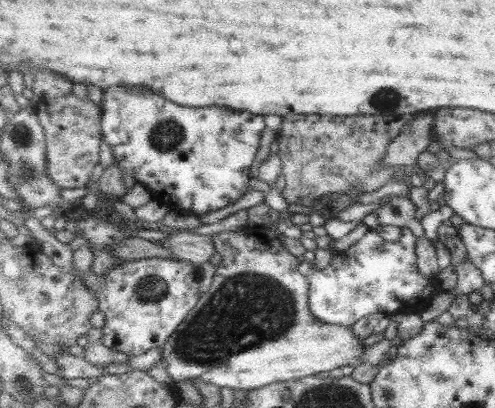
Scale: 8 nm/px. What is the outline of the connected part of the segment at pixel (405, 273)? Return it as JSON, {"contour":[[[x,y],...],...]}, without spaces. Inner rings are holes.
{"contour":[[[407,227],[400,231],[397,242],[390,243],[381,239],[377,230],[370,230],[349,250],[337,253],[323,269],[317,269],[313,261],[300,263],[303,275],[310,281],[311,313],[319,321],[351,327],[365,315],[395,316],[395,311],[421,307],[419,293],[423,293],[424,275],[418,268],[417,238]]]}

